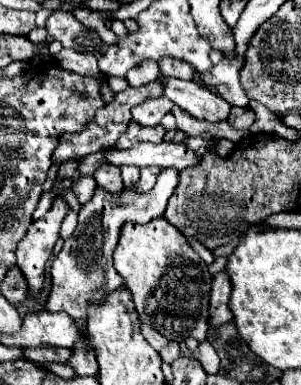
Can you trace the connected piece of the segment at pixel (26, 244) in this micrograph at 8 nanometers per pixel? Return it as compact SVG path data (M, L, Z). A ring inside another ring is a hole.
M57 197L51 209L41 219L33 221L33 225L29 225L27 235L17 245L17 265L23 271L31 293L41 291L43 287L43 267L51 257L55 241L59 239L59 227L67 211L67 201Z

